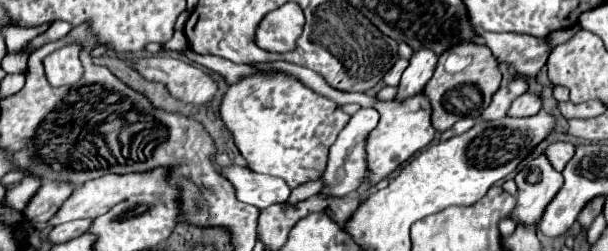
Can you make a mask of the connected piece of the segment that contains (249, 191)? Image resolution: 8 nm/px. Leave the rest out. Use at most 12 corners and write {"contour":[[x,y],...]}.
{"contour":[[227,165],[231,181],[239,201],[265,209],[291,193],[283,179],[249,167]]}

